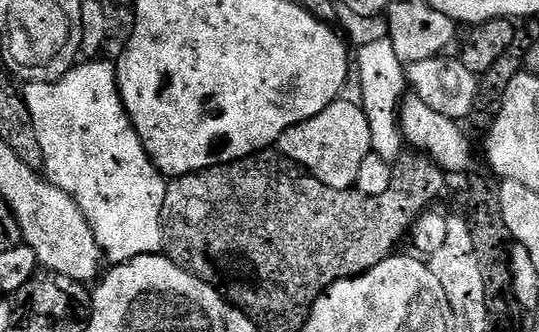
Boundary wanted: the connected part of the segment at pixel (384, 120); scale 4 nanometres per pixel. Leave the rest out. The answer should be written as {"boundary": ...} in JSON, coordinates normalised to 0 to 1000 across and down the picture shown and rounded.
{"boundary":[[[724,114],[673,136],[659,163],[659,226],[666,235],[666,277],[673,286],[670,322],[685,355],[688,452],[707,479],[731,497],[751,467],[748,395],[740,389],[740,316],[755,277],[753,202],[733,160]]]}

